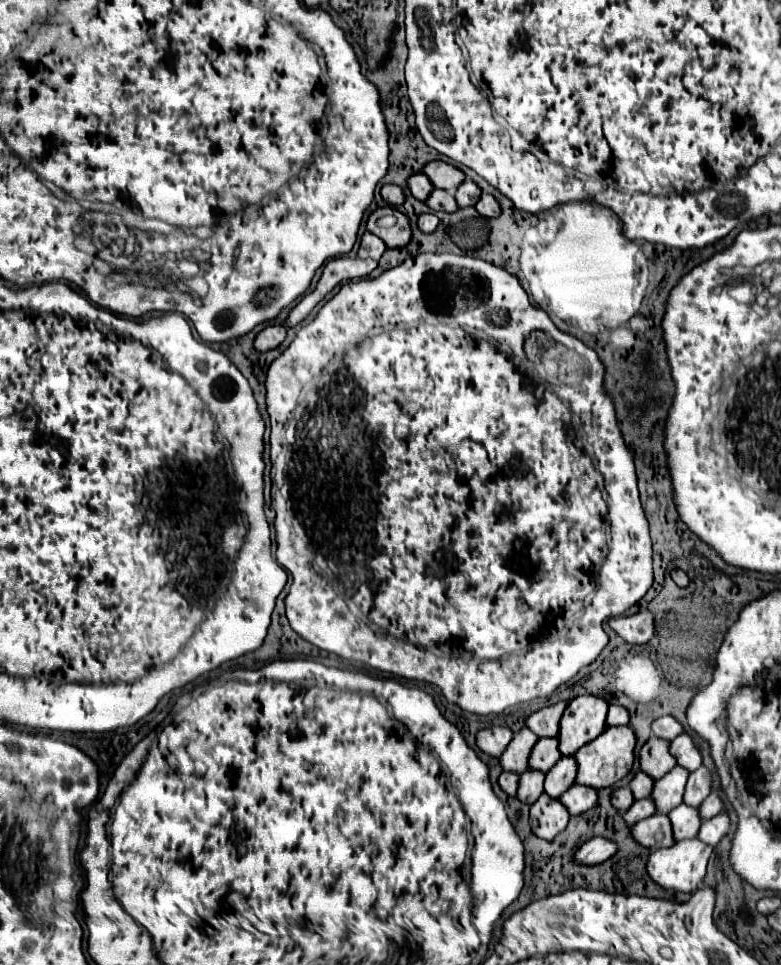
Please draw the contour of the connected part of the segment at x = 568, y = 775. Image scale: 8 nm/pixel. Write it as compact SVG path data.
M571 756L557 760L557 764L545 774L545 794L549 794L551 798L561 796L567 788L573 786L575 774L577 774L577 764Z

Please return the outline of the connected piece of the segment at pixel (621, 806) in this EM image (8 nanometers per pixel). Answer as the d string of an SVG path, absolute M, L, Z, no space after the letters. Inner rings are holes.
M617 788L613 794L611 794L611 804L613 808L617 808L619 812L625 812L631 804L633 804L633 794L629 788Z

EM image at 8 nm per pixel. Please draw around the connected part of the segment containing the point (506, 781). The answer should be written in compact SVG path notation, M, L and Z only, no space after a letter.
M501 772L501 776L497 778L497 784L501 786L501 790L507 796L515 796L517 782L519 782L519 774L515 774L515 772Z

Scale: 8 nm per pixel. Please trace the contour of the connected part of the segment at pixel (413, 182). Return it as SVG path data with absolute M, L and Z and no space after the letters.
M417 172L417 174L409 176L407 186L409 186L411 194L413 194L417 200L425 200L425 198L429 196L429 192L433 190L433 184L429 182L429 178L427 178L423 172Z

